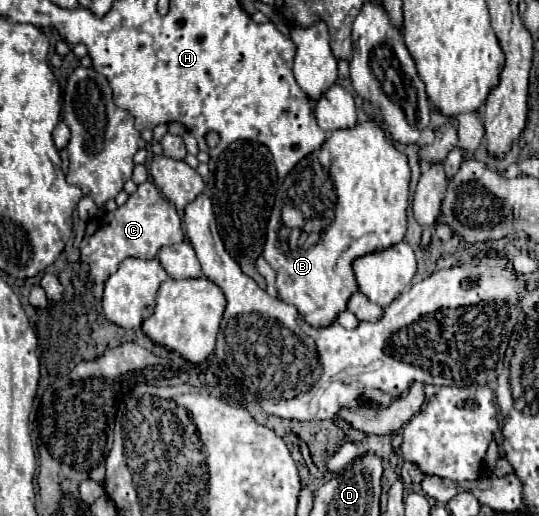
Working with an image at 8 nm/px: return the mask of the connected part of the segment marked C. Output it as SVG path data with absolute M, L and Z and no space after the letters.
M144 182L136 188L134 194L130 194L124 206L88 222L80 246L80 256L82 262L90 266L90 278L96 282L104 282L110 274L118 270L118 266L126 258L154 258L162 246L170 246L182 240L184 234L180 228L180 216L176 212L176 206L162 198L152 182Z

